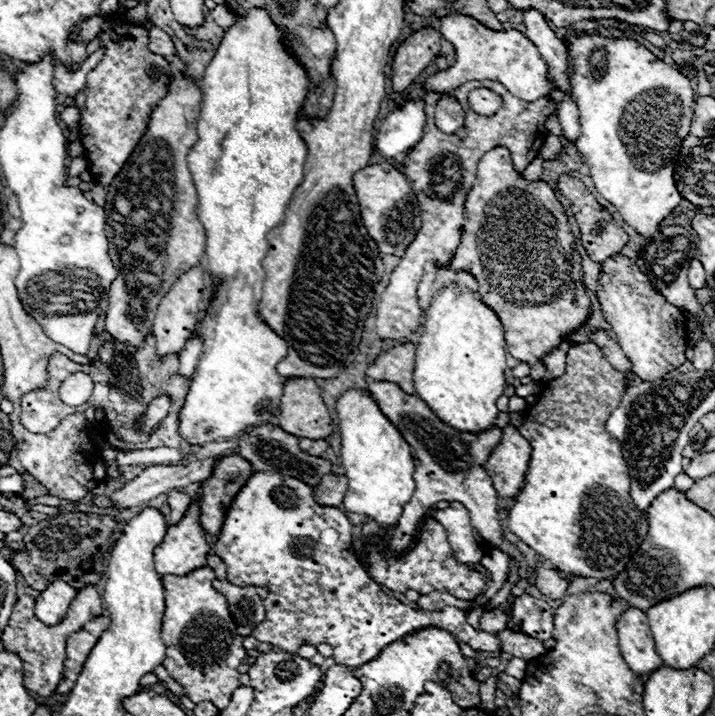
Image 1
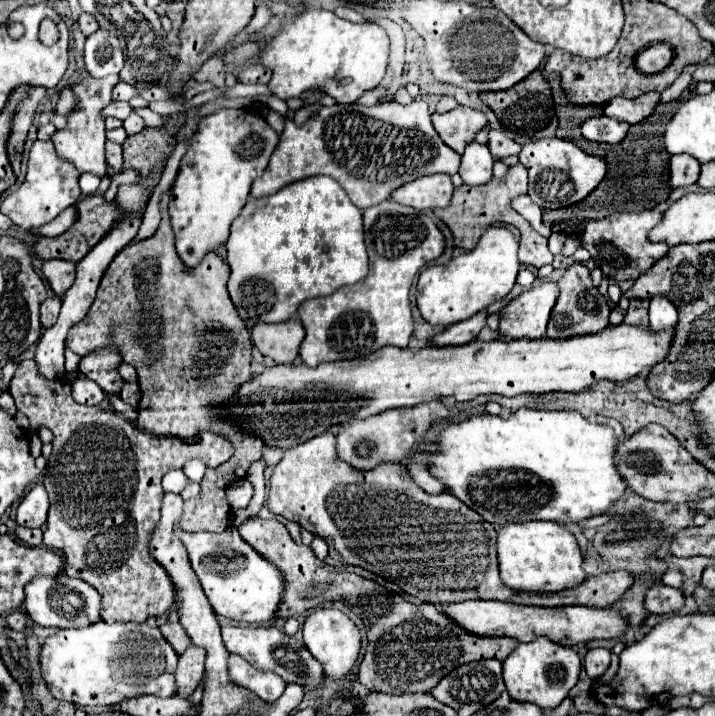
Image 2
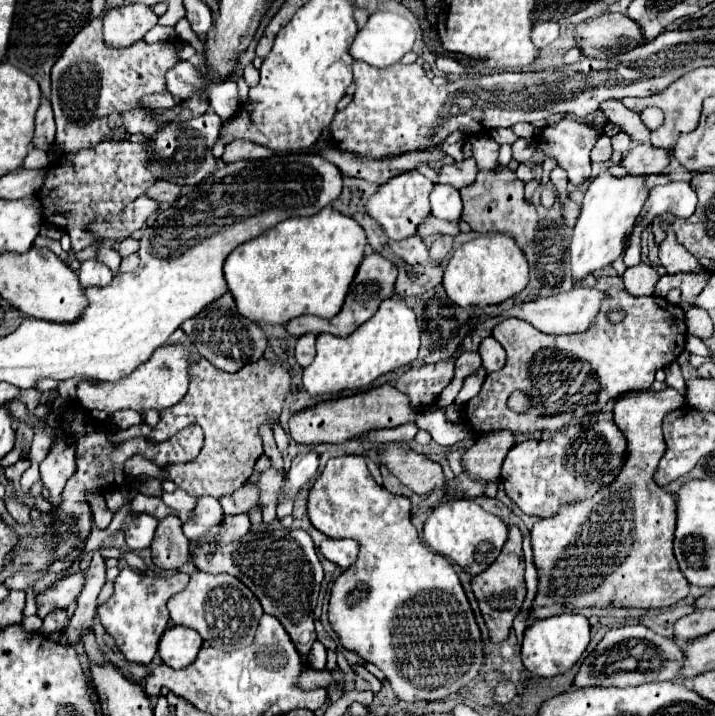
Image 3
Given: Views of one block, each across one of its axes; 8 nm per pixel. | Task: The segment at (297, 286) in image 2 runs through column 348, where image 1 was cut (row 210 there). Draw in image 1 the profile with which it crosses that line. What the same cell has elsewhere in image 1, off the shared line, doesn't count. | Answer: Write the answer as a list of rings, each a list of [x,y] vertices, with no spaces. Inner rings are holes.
[[[254,8],[246,14],[246,18],[238,18],[234,22],[234,26],[230,30],[224,32],[224,40],[220,42],[218,50],[216,50],[216,56],[212,58],[212,62],[206,66],[206,72],[204,72],[204,78],[202,78],[202,112],[200,112],[200,120],[198,120],[198,142],[190,148],[190,154],[188,154],[188,168],[190,168],[190,174],[194,178],[194,186],[196,186],[196,192],[198,192],[198,216],[200,216],[200,222],[206,226],[206,264],[204,264],[204,272],[206,272],[206,278],[214,278],[214,276],[226,276],[226,284],[218,290],[216,294],[216,300],[214,304],[210,306],[210,314],[202,320],[202,328],[200,328],[200,334],[204,338],[204,348],[202,348],[202,354],[200,354],[200,360],[196,364],[196,370],[192,374],[192,382],[190,382],[190,390],[186,394],[186,400],[182,404],[182,410],[178,414],[178,428],[180,428],[180,436],[190,444],[190,446],[202,446],[206,442],[216,442],[218,438],[236,438],[246,426],[258,426],[260,422],[268,422],[272,416],[278,416],[278,406],[280,406],[280,398],[282,398],[282,388],[284,388],[284,382],[282,382],[282,376],[276,372],[276,364],[286,356],[288,352],[288,346],[286,342],[276,336],[256,314],[256,308],[258,308],[258,302],[260,302],[260,296],[262,296],[262,280],[264,280],[264,270],[262,270],[262,260],[266,258],[266,252],[268,252],[268,242],[266,242],[266,234],[276,228],[278,224],[284,222],[284,210],[286,210],[286,204],[290,202],[292,194],[294,194],[294,188],[300,186],[304,174],[302,174],[302,168],[304,168],[304,160],[306,160],[306,154],[308,154],[308,146],[306,142],[300,138],[298,134],[298,128],[296,128],[296,118],[298,118],[298,112],[302,108],[302,102],[306,98],[306,92],[308,92],[308,84],[306,84],[306,70],[286,52],[286,48],[282,46],[282,32],[272,24],[270,16],[260,10],[260,8]]]

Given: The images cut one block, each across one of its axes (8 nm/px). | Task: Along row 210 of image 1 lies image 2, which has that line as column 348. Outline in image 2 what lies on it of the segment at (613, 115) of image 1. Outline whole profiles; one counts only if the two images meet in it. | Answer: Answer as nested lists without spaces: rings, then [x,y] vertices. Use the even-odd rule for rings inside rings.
[[[318,608],[304,622],[304,646],[324,666],[326,678],[342,678],[352,670],[360,652],[360,640],[360,632],[354,622],[336,608]]]

